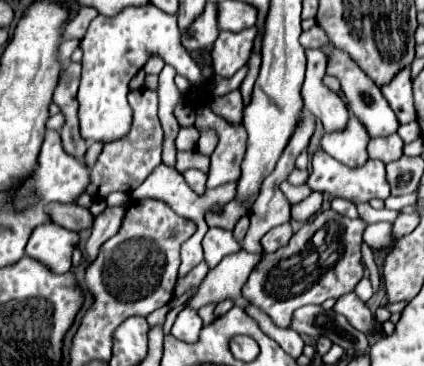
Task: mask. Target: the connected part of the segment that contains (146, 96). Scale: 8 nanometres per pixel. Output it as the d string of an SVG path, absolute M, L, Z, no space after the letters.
M148 89L130 91L128 102L134 110L132 128L122 140L114 142L114 144L106 144L102 154L98 156L98 160L92 168L92 184L88 188L88 194L94 196L94 198L106 198L110 192L116 192L116 190L130 194L162 162L160 154L162 154L164 134L162 134L162 126L160 126L160 120L158 120L157 91Z

